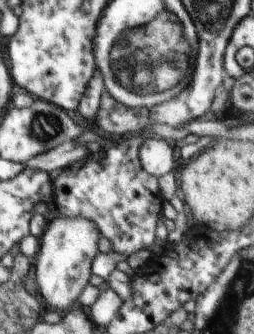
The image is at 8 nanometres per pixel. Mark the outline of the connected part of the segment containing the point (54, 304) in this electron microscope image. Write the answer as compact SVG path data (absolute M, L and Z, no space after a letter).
M56 213L49 216L49 224L39 239L39 248L33 259L38 293L48 307L66 311L78 304L80 293L90 281L92 263L99 252L100 236L96 223L86 217L66 217Z

